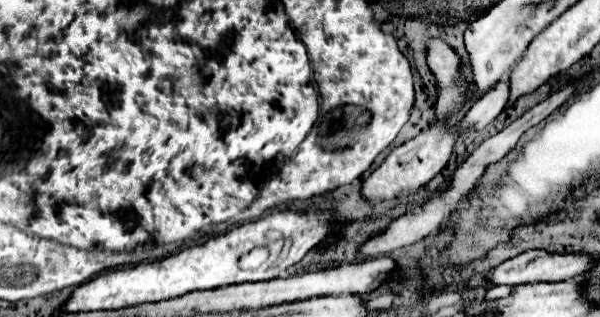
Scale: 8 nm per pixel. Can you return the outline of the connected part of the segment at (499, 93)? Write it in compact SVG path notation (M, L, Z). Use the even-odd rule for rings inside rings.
M509 79L499 81L479 101L473 103L473 107L463 117L461 127L457 127L457 133L465 129L469 123L475 123L477 129L483 129L489 121L493 121L503 111L503 107L507 105L507 99L509 99Z

